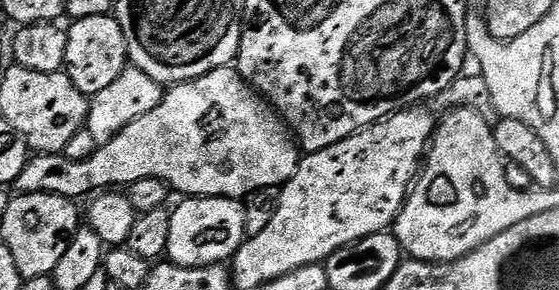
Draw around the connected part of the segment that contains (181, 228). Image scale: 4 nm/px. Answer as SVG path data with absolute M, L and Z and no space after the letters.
M191 198L181 199L178 207L170 210L172 228L168 231L165 257L178 266L216 266L226 264L246 241L246 207L237 198Z

